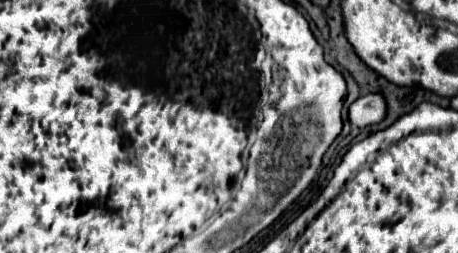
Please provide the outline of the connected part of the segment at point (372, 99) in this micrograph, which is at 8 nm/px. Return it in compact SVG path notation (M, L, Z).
M370 93L356 99L348 109L348 119L356 127L376 125L384 119L384 115L386 115L386 103L384 97L378 93Z

